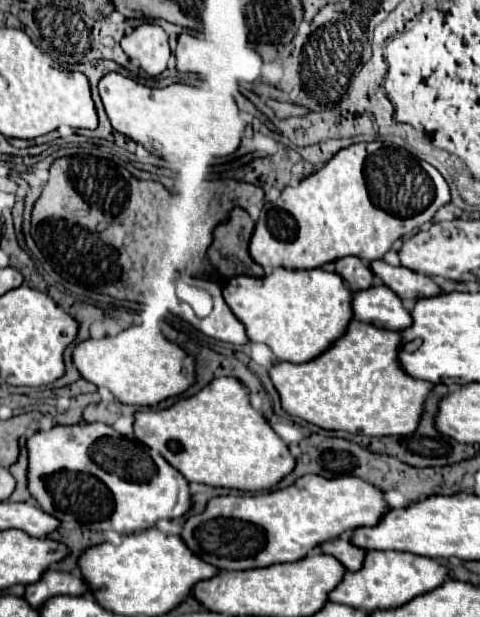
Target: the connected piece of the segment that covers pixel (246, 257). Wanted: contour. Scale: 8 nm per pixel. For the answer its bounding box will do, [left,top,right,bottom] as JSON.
[208,209,264,279]

